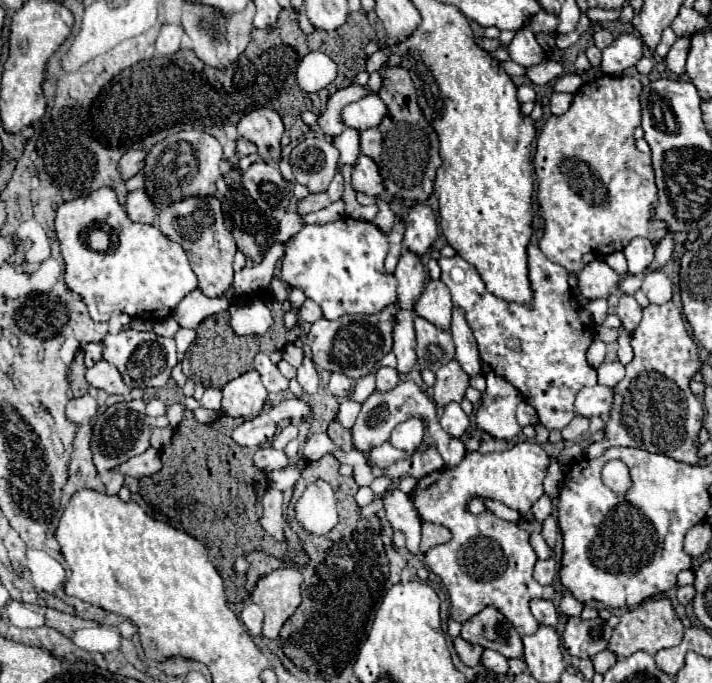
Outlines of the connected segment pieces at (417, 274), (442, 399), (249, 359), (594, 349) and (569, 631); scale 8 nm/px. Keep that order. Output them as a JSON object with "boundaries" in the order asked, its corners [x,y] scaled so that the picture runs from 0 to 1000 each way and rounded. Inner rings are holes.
{"boundaries":[[[[567,369],[556,398],[553,398],[556,410],[559,410],[559,448],[562,451],[579,451],[584,448],[590,430],[596,428],[596,410],[598,410],[598,398],[590,387],[590,378],[579,369]]],[[[632,527],[626,536],[621,536],[612,545],[612,559],[610,559],[610,589],[615,594],[626,594],[629,589],[646,589],[657,571],[657,551],[640,533],[640,527]]],[[[388,442],[388,457],[385,460],[385,477],[367,492],[334,492],[326,486],[323,480],[323,463],[320,457],[315,460],[301,460],[289,469],[281,471],[281,477],[275,480],[278,492],[272,498],[272,504],[264,512],[264,524],[256,530],[256,545],[261,553],[270,553],[275,562],[284,562],[287,568],[315,568],[315,562],[320,562],[323,556],[329,556],[331,551],[340,551],[343,545],[357,542],[357,518],[362,515],[374,515],[381,518],[382,512],[396,512],[404,501],[413,501],[421,492],[421,480],[416,477],[410,486],[402,486],[399,480],[399,445]],[[306,466],[317,466],[317,471],[306,471]]],[[[834,498],[823,515],[823,527],[826,533],[831,533],[831,539],[840,539],[851,524],[851,504],[843,498]]],[[[801,905],[789,928],[789,937],[801,960],[831,963],[834,958],[854,949],[857,917],[846,905],[834,905],[834,908]]]]}

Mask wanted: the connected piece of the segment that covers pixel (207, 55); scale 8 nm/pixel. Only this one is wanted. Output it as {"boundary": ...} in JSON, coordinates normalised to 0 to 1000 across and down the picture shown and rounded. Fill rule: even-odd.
{"boundary":[[[258,3],[258,9],[256,9],[256,38],[258,38],[261,50],[267,53],[267,59],[272,64],[275,82],[284,91],[289,91],[298,100],[320,100],[320,94],[331,91],[340,82],[340,76],[346,73],[346,67],[351,61],[357,18],[360,18],[357,3],[351,3],[340,18],[329,20],[323,26],[312,23],[309,18],[303,18],[295,9]]]}

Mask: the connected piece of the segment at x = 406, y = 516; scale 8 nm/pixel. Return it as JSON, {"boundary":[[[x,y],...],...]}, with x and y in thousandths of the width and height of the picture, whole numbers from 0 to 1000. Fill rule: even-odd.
{"boundary":[[[553,714],[545,723],[539,723],[537,735],[539,735],[539,747],[542,747],[542,758],[545,758],[548,770],[553,776],[562,776],[570,785],[573,808],[581,811],[581,814],[590,811],[587,796],[590,796],[590,770],[593,770],[593,764],[587,761],[584,744],[573,732],[573,723]]]}

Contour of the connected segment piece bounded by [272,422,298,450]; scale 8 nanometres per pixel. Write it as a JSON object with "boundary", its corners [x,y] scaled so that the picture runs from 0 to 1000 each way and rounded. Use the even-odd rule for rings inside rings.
{"boundary":[[[410,618],[410,621],[404,621],[402,627],[396,627],[388,638],[385,638],[385,644],[382,644],[382,653],[385,656],[393,656],[393,659],[399,659],[402,656],[402,650],[407,647],[407,644],[413,644],[419,638],[419,627],[416,627],[416,621]]]}

